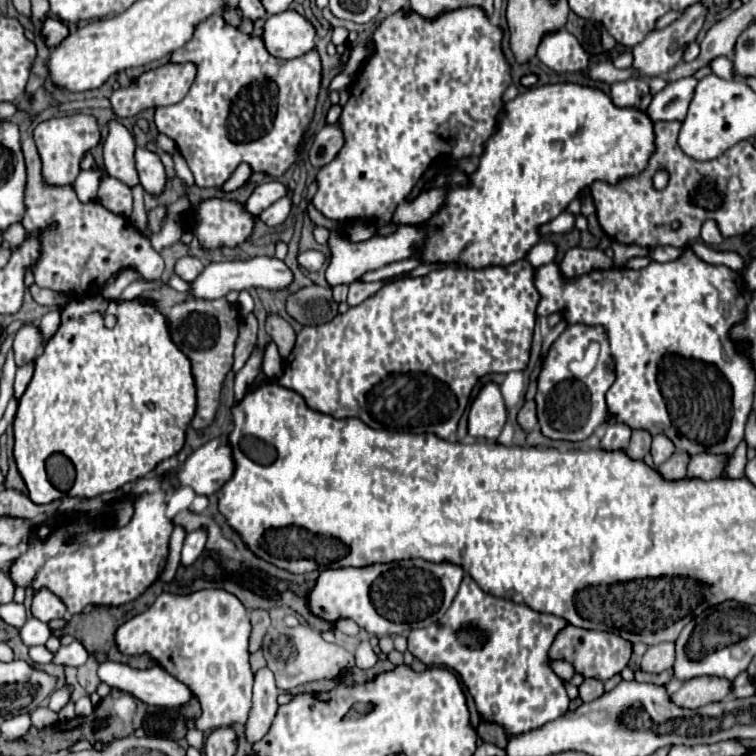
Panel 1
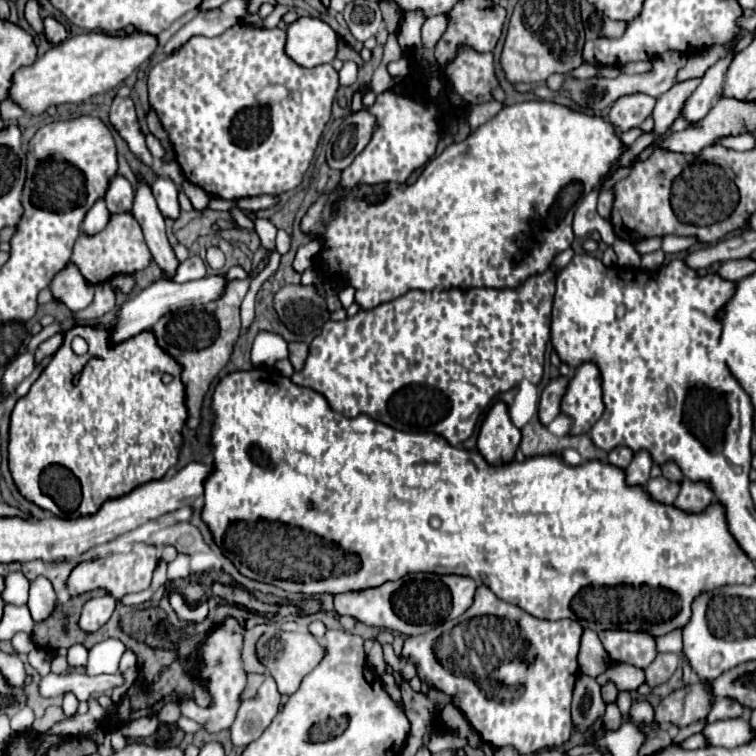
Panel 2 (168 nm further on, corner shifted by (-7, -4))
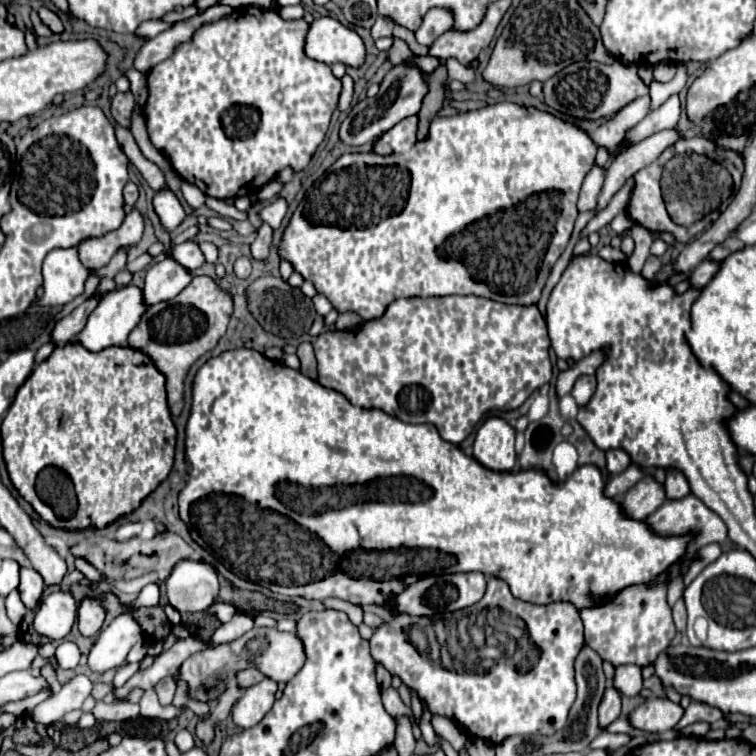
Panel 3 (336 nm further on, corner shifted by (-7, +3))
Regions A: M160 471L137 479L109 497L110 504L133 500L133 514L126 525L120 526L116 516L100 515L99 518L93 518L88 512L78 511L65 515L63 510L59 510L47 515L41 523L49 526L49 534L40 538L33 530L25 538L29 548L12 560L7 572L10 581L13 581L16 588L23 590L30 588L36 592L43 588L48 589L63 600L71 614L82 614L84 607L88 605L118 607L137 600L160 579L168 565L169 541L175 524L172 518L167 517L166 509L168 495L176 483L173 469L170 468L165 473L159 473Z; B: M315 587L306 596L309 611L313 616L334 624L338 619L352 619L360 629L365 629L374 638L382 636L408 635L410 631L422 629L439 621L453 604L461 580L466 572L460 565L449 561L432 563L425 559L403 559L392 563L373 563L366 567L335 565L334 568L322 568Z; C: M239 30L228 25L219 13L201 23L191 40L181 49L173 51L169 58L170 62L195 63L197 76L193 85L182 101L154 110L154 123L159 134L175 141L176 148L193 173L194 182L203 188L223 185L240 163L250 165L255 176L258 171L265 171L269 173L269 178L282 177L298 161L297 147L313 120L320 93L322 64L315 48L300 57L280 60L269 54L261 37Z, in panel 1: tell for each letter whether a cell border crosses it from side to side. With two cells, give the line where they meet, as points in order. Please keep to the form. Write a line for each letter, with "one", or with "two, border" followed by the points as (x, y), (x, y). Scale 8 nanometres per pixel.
A: one
B: one
C: one

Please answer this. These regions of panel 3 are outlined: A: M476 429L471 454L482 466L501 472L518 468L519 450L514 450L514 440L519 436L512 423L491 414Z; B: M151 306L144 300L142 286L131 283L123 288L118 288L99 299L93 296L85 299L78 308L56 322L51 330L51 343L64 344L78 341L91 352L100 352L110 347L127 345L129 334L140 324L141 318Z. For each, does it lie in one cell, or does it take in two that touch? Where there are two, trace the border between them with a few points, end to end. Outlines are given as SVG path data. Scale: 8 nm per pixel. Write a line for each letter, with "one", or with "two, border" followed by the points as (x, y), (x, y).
A: one
B: two, border (99, 299), (98, 304), (88, 315), (83, 328), (75, 336), (75, 340)

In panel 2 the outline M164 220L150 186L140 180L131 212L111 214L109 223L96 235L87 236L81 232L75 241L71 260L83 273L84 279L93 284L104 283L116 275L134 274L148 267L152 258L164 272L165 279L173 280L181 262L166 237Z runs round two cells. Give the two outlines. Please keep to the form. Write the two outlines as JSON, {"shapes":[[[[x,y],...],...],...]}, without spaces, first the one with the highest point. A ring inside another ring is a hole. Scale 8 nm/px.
{"shapes":[[[[141,180],[135,191],[131,212],[139,221],[148,249],[164,272],[163,276],[167,280],[173,280],[181,262],[176,258],[173,245],[166,237],[165,218],[158,209],[151,188]]],[[[132,212],[111,214],[109,223],[96,235],[87,236],[81,232],[71,256],[84,279],[93,284],[104,283],[116,275],[134,274],[135,271],[148,267],[152,258],[141,225]]]]}

